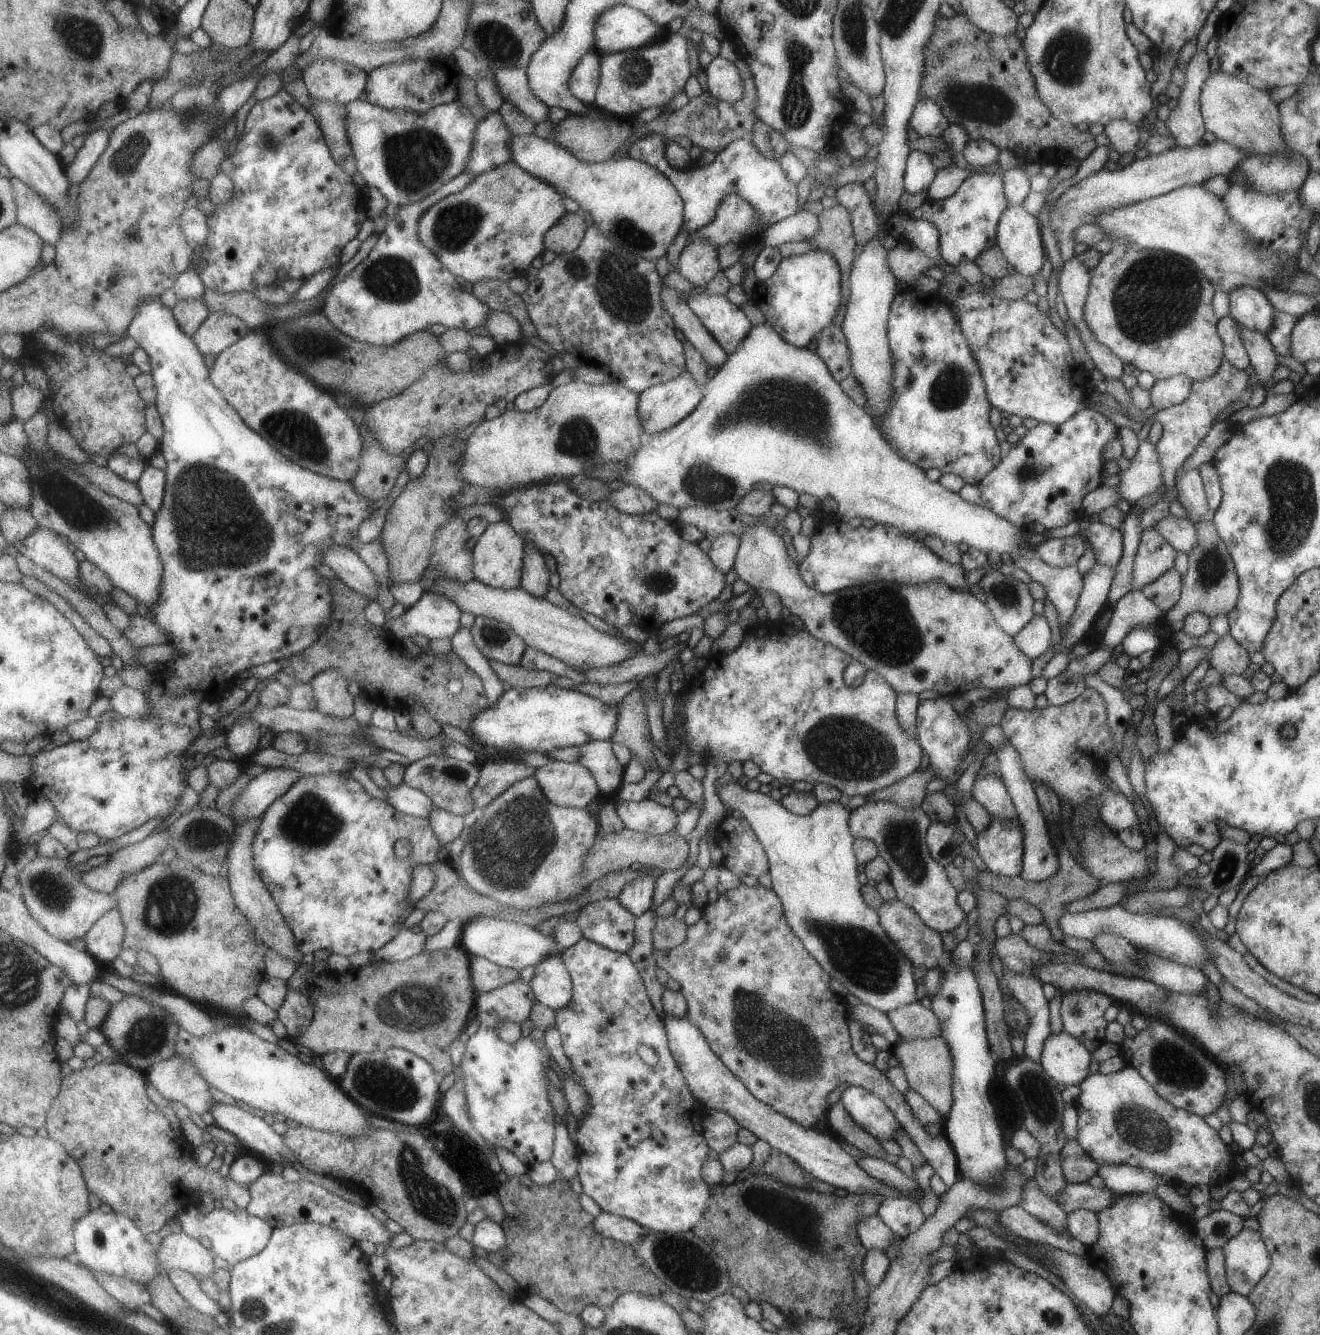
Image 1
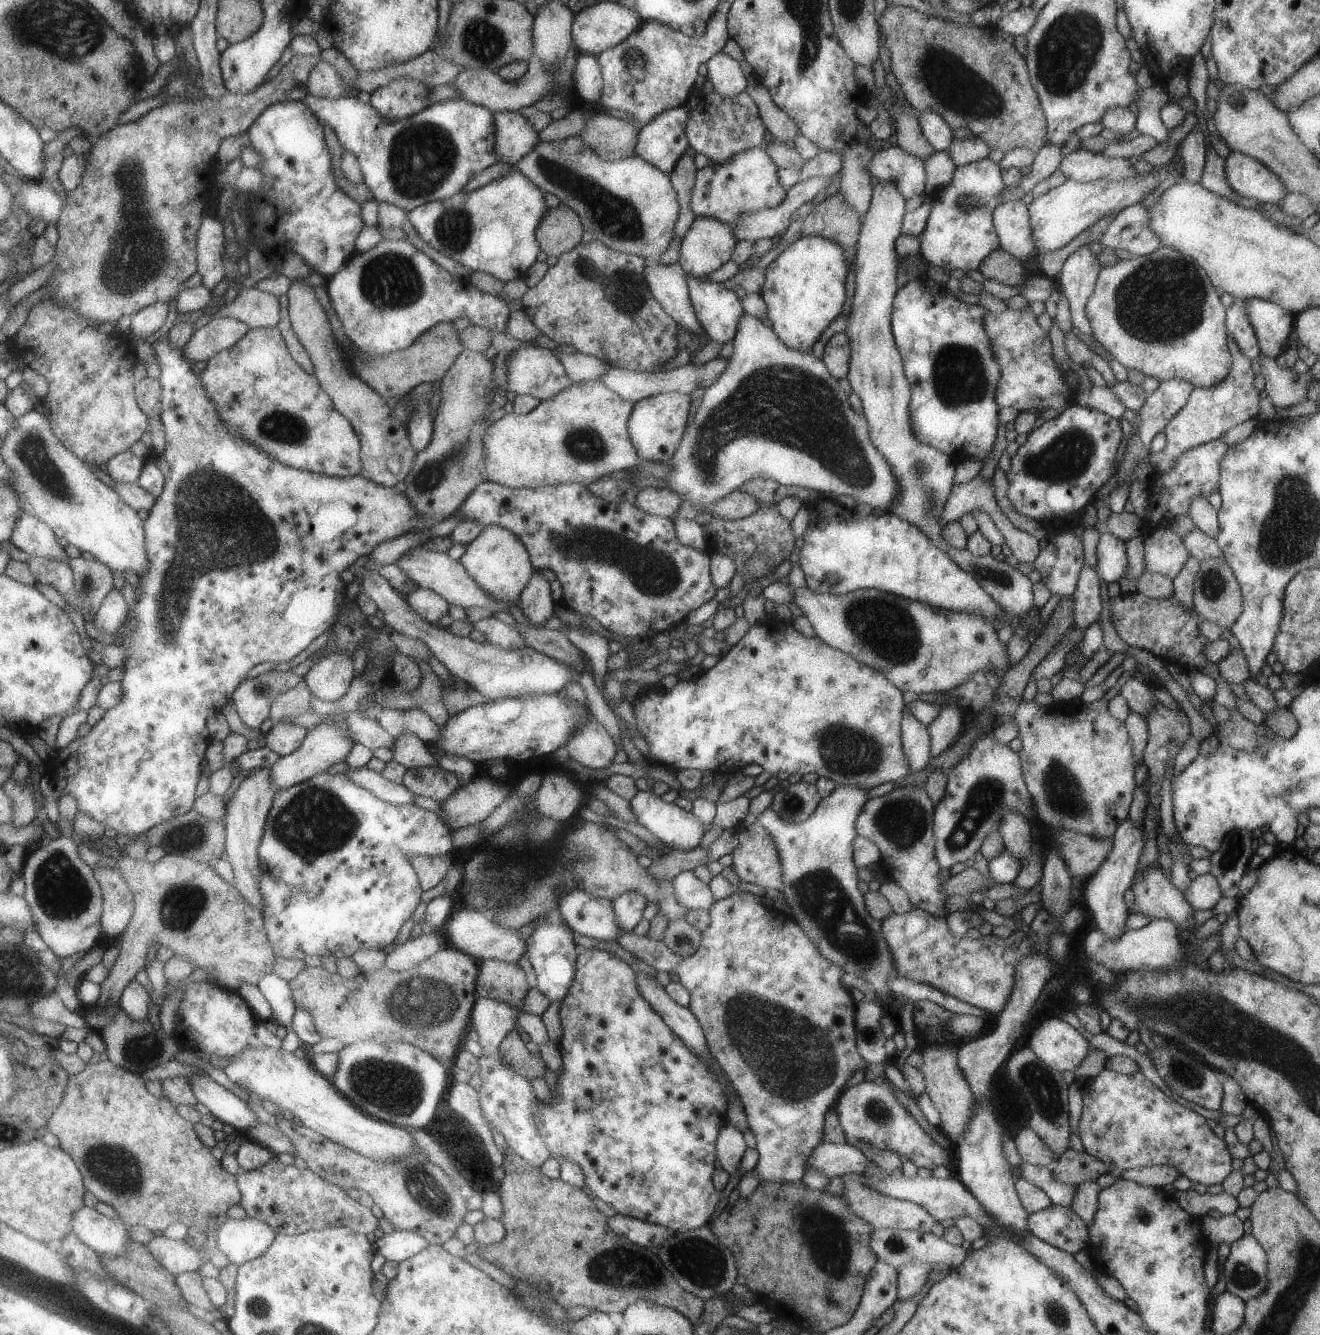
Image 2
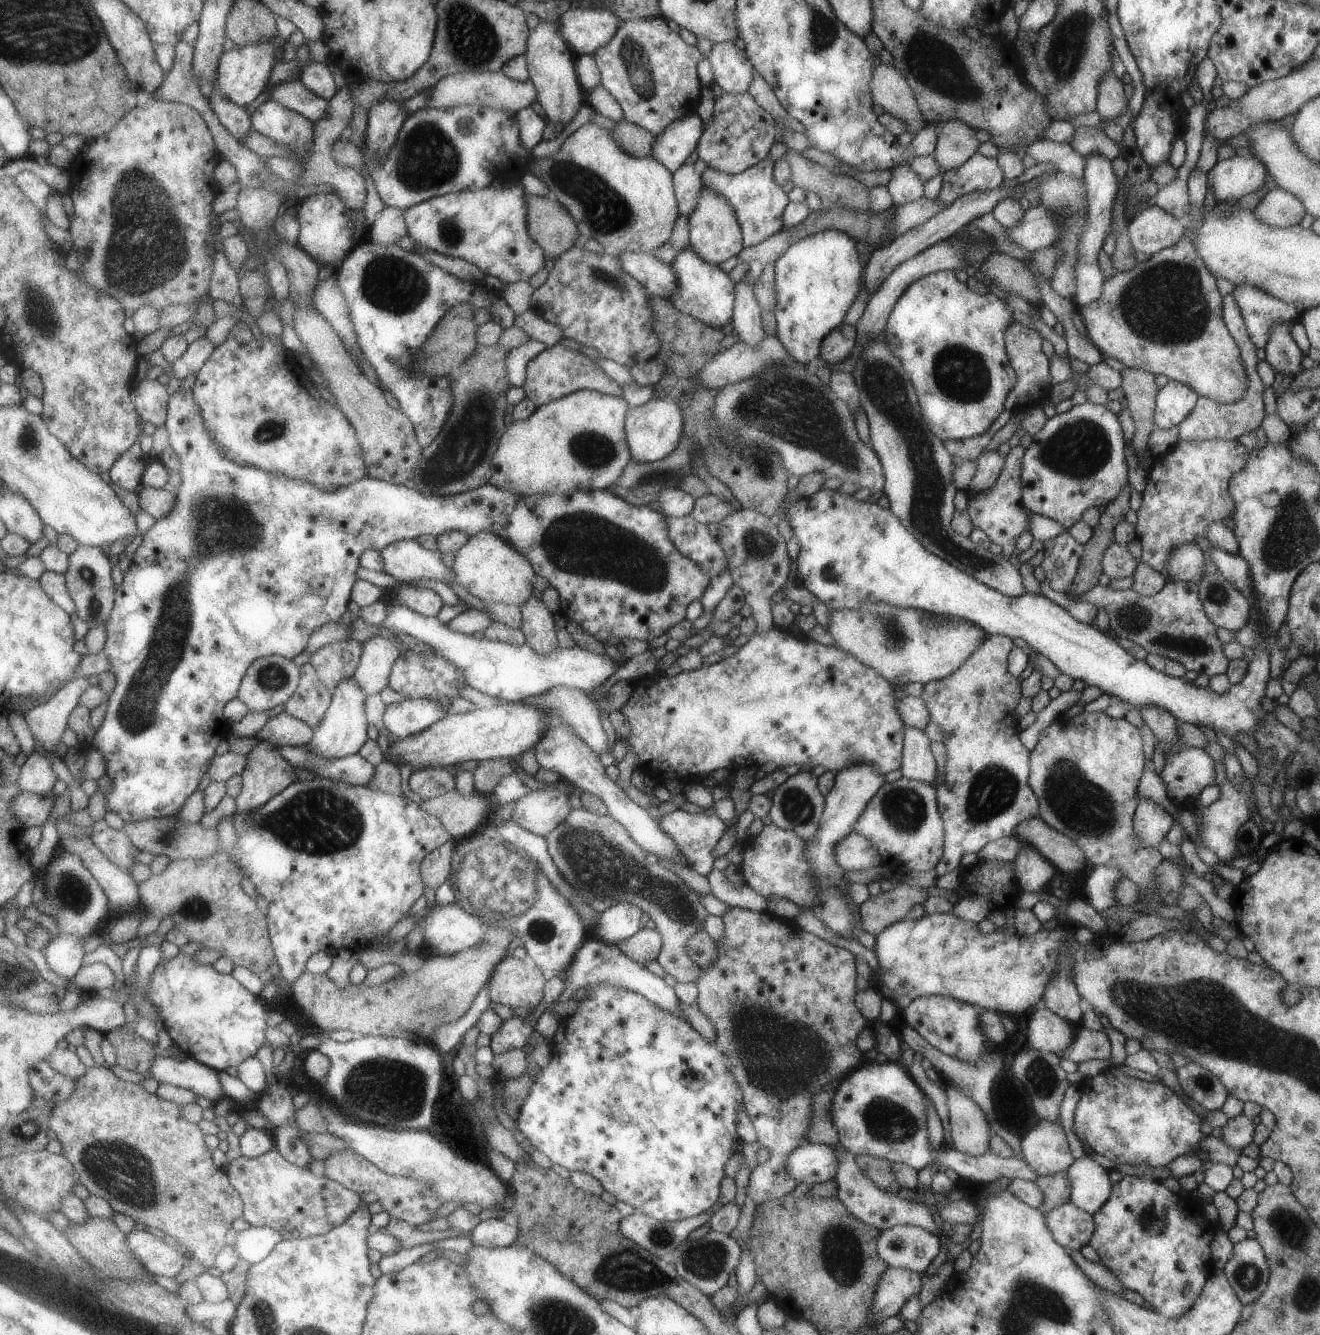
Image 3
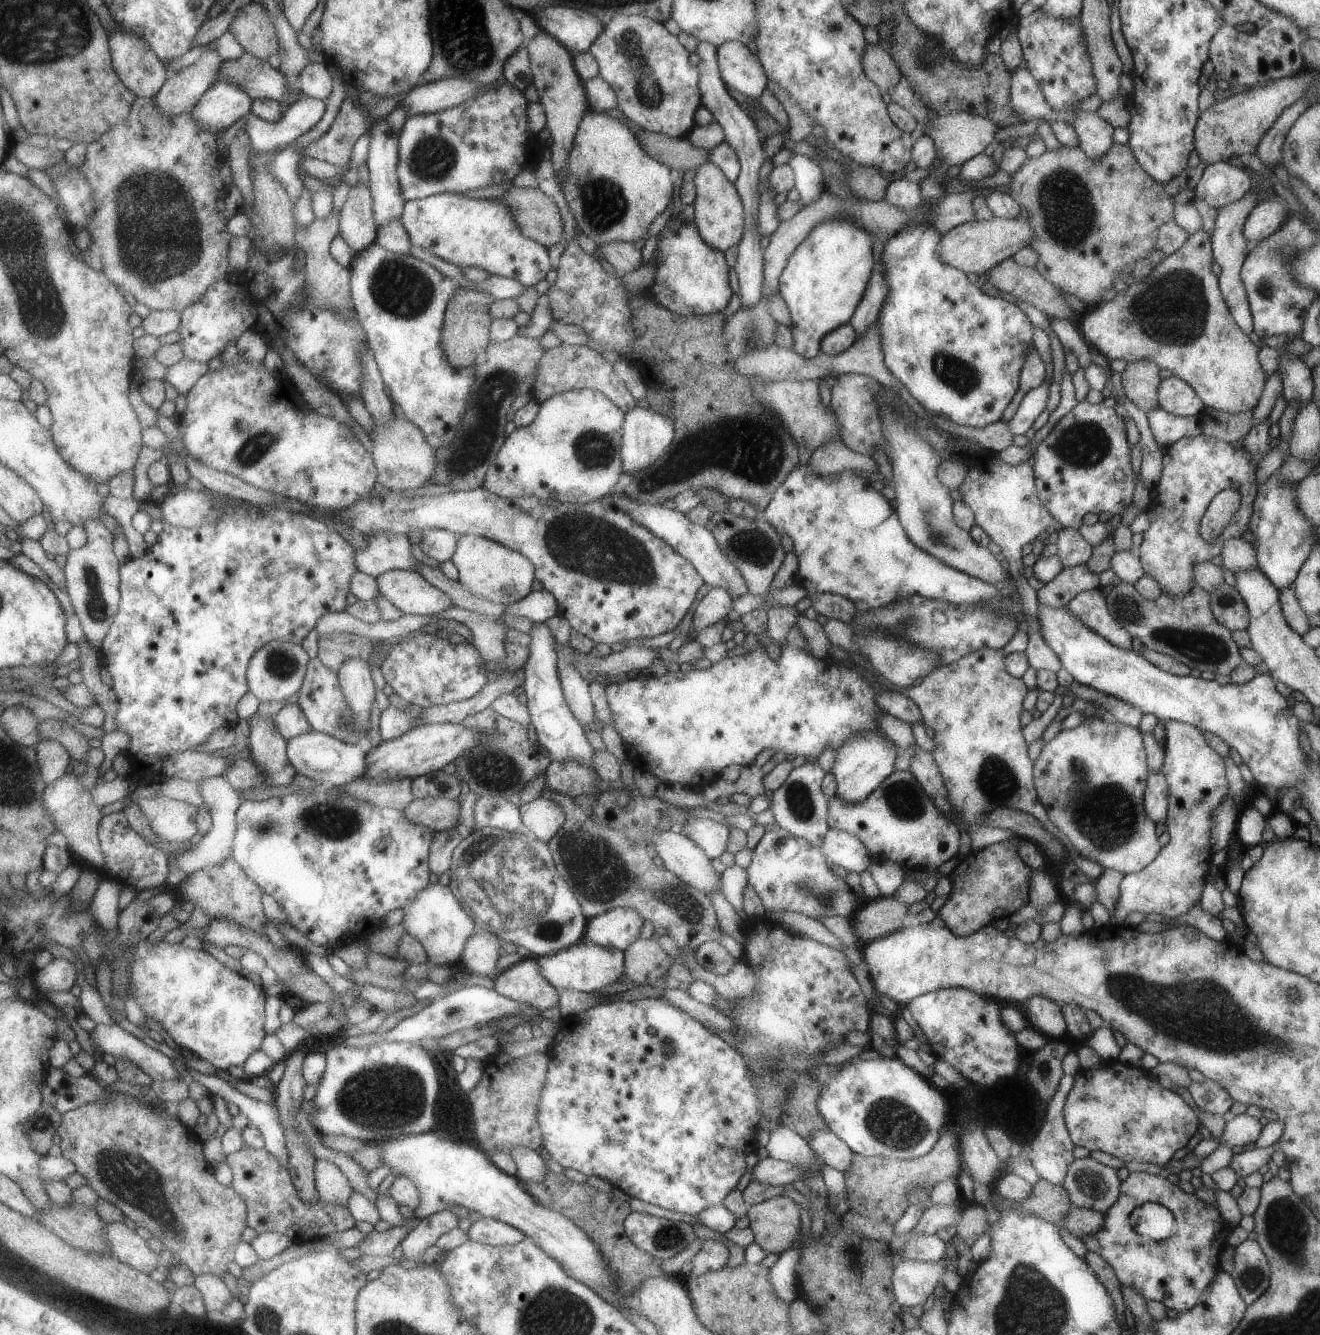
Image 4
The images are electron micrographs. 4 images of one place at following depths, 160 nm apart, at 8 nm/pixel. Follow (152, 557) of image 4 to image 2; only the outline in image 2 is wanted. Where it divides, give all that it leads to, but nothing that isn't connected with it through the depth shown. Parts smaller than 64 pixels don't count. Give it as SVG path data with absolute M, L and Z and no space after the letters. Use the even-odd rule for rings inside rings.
M161 339L156 351L163 369L160 378L165 394L162 418L168 438L165 458L170 462L172 474L167 476L167 490L157 500L151 516L146 521L152 570L140 579L141 583L137 588L138 606L131 608L130 620L126 620L126 626L121 629L124 636L119 646L129 655L122 667L125 670L122 684L126 690L126 698L116 708L108 711L86 737L76 740L68 748L59 748L56 756L56 760L60 761L58 776L68 778L70 784L66 788L66 794L77 800L79 812L93 816L108 828L115 829L118 835L141 835L164 821L170 821L195 809L196 802L199 801L200 780L206 772L206 752L213 742L208 726L210 718L222 713L258 664L275 661L279 666L287 666L288 660L300 656L318 636L333 629L340 621L348 596L348 585L342 574L348 568L354 568L354 564L362 556L370 557L382 542L409 534L410 530L414 530L414 526L418 528L418 522L422 522L416 506L403 494L403 490L380 486L363 475L351 478L332 477L280 462L280 458L274 458L274 454L268 454L268 450L256 446L256 442L250 442L248 438L235 433L224 422L219 407L204 386L202 374L194 372L195 362L188 358L184 348L176 348L169 339ZM485 481L481 484L467 501L460 506L457 512L462 518L467 520L476 520L480 522L485 528L488 526L500 526L506 528L512 534L516 534L530 556L530 563L534 568L534 571L539 570L552 570L558 581L562 584L563 589L563 601L562 605L568 609L577 611L582 616L588 616L594 618L596 622L600 622L600 625L609 630L610 633L614 633L619 637L631 637L653 640L654 636L663 633L664 631L670 631L672 627L678 626L683 622L686 622L687 616L693 610L698 609L702 605L713 600L718 588L714 586L711 578L711 558L708 553L700 552L694 548L684 546L680 540L678 540L674 522L667 517L658 517L652 514L646 514L646 512L636 508L632 499L622 500L622 502L604 502L602 498L594 496L586 486L579 483L564 482L559 486L540 486L539 488L524 488L514 489L500 484Z

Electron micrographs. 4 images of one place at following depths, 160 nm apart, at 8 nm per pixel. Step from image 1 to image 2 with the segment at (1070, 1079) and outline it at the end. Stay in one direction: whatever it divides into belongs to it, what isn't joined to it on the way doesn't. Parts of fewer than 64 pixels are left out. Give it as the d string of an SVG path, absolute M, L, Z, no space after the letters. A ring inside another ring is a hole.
M1058 1016L1046 1018L1033 1032L1028 1032L1029 1048L1048 1068L1063 1074L1075 1072L1080 1062L1090 1055L1088 1040Z

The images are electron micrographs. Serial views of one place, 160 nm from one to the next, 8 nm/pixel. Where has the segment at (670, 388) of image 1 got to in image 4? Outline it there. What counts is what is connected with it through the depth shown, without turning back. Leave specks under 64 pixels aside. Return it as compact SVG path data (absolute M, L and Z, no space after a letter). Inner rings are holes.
M638 406L625 414L622 430L622 468L624 473L630 475L647 469L651 464L654 464L662 456L665 448L669 446L672 438L675 436L675 428L670 419L654 411L652 408L643 409Z

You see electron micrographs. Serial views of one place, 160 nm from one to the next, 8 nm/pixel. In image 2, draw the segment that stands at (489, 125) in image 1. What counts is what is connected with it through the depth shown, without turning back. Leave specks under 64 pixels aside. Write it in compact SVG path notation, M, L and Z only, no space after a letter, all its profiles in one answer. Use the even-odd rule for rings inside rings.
M519 111L492 112L496 124L498 162L515 166L541 142L538 132Z

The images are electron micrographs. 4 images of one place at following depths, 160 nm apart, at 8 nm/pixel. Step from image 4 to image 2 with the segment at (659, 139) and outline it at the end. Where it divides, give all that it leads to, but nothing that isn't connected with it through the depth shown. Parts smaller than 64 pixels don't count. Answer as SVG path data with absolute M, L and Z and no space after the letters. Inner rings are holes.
M609 112L593 114L586 122L586 130L580 134L582 142L588 144L598 158L616 161L635 156L640 129L634 122L614 118Z

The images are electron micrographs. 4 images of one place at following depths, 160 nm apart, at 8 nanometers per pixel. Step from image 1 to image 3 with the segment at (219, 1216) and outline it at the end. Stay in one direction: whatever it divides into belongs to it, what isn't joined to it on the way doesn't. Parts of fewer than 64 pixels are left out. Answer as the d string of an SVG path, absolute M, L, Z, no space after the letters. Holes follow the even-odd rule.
M252 1226L249 1230L240 1232L238 1252L250 1262L263 1262L283 1242L285 1237L271 1227Z

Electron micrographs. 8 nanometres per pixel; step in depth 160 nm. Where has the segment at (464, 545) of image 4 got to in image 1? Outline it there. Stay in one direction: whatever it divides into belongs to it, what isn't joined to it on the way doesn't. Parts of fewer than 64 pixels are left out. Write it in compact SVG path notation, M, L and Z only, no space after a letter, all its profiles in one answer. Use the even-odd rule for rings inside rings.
M507 521L489 524L473 546L475 580L495 589L514 589L521 586L524 565L524 541Z

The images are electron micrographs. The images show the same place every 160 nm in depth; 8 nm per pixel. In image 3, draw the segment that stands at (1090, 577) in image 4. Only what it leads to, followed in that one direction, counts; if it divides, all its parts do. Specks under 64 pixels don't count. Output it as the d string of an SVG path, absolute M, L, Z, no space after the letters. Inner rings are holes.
M1170 580L1163 590L1150 597L1141 596L1133 589L1114 590L1098 584L1076 596L1076 601L1080 600L1102 606L1114 634L1135 642L1148 654L1169 658L1182 664L1186 671L1205 673L1209 677L1228 671L1230 660L1222 654L1223 643L1216 634L1217 627L1207 618L1194 582Z

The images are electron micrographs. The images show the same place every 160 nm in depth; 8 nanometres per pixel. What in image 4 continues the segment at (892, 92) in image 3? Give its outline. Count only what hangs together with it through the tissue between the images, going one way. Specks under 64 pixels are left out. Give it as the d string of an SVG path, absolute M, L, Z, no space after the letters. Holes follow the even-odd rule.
M867 43L863 57L863 69L866 76L878 85L878 88L888 91L903 78L903 74L890 52L885 51L880 44Z

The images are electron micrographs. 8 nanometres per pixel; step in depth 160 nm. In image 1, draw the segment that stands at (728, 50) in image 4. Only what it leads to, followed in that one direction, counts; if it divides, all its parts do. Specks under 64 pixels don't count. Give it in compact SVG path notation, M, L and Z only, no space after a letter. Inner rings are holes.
M715 57L708 67L704 68L706 76L709 76L709 92L716 98L730 104L736 104L744 98L744 84L735 64Z

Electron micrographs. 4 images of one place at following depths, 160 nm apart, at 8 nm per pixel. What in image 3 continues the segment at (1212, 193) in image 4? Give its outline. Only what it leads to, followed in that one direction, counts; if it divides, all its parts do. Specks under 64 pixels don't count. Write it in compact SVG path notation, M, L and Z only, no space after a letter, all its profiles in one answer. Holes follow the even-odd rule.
M1235 155L1228 160L1220 160L1207 173L1208 185L1214 192L1217 202L1240 199L1266 184L1269 171L1254 156Z

